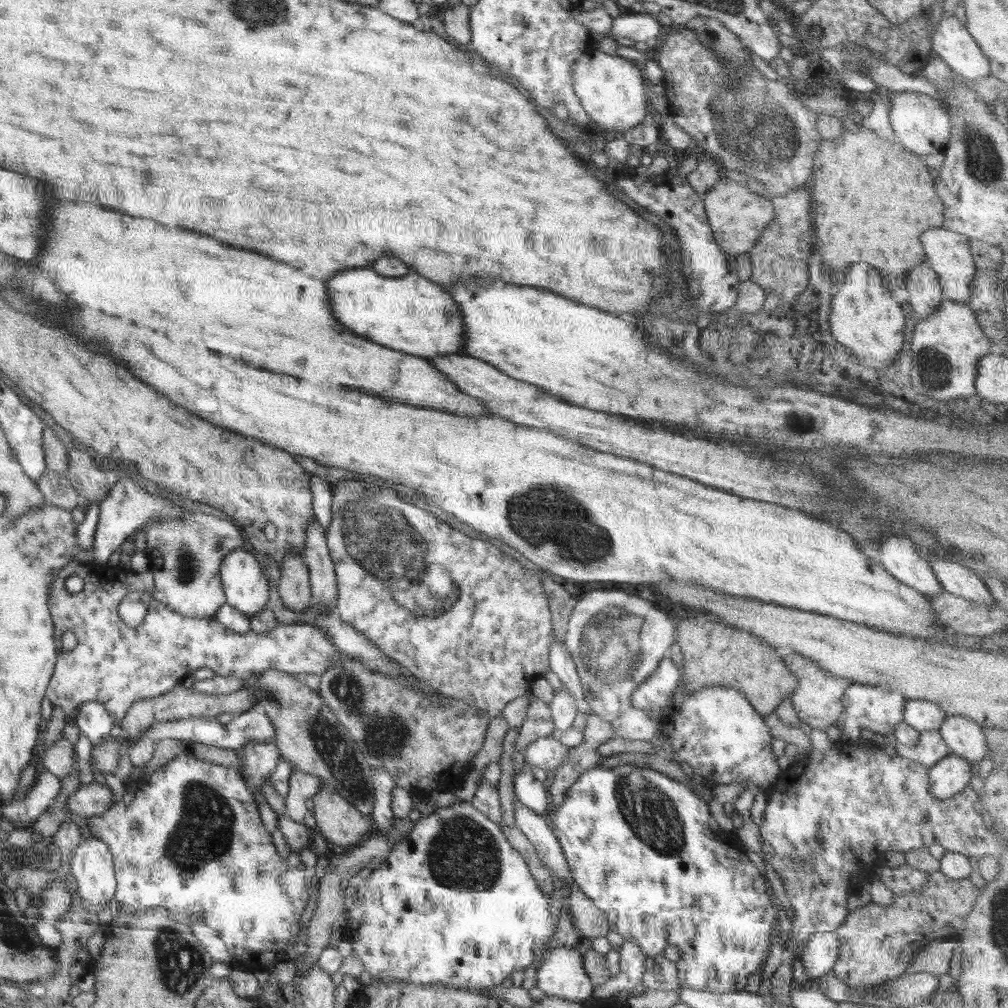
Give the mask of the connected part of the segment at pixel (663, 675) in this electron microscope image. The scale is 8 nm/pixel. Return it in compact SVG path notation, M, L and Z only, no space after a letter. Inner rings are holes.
M669 655L660 660L651 677L641 682L631 694L631 706L640 710L652 710L656 714L668 712L674 690L679 686L681 671Z

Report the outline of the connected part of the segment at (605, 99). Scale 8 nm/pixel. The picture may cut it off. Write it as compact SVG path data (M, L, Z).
M594 49L587 55L582 55L573 66L574 94L580 99L590 121L596 122L600 129L626 132L640 124L652 110L640 74L639 62Z

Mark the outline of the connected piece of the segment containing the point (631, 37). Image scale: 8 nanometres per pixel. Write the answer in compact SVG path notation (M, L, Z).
M625 12L614 18L607 38L623 42L645 42L649 38L656 38L660 32L661 24L652 14L638 14Z

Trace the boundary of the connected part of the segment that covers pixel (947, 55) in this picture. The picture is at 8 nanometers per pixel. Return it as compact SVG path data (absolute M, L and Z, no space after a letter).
M955 15L941 19L933 31L932 50L960 78L976 80L988 77L991 74L990 59L966 27Z

